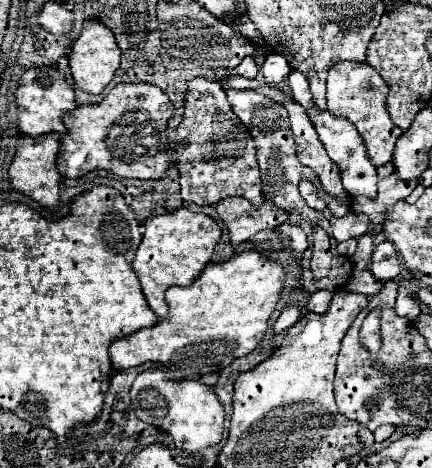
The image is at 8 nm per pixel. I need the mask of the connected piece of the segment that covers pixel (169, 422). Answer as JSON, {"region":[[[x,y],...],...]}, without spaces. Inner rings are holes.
{"region":[[[151,369],[143,371],[137,375],[131,391],[129,391],[133,411],[135,415],[149,423],[155,425],[157,429],[165,431],[175,439],[175,447],[183,451],[199,451],[203,447],[215,445],[221,439],[223,433],[223,405],[215,397],[213,389],[199,381],[151,381]]]}

